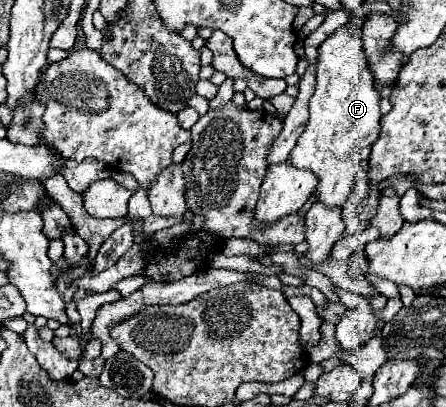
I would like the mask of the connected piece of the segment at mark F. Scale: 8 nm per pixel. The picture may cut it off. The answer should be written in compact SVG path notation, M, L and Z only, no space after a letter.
M348 26L336 30L318 48L316 58L316 90L310 98L310 118L292 148L288 162L294 168L304 168L316 174L318 184L312 198L328 208L344 208L354 178L360 172L360 148L370 146L380 132L378 92L374 88L374 76L364 56L360 32L352 34Z

